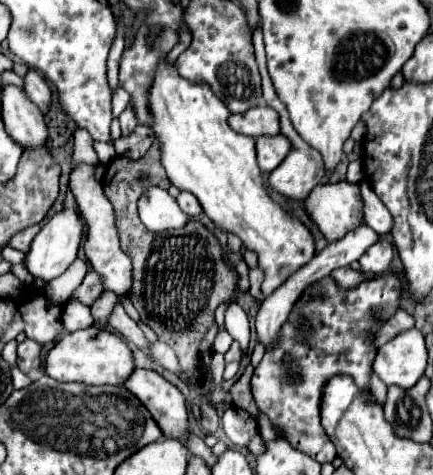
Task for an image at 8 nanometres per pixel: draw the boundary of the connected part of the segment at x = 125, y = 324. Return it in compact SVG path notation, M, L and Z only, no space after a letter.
M116 304L112 308L112 314L108 316L106 324L104 324L108 330L120 334L122 338L134 342L138 348L142 348L143 352L147 355L149 359L152 360L152 357L148 354L148 340L144 338L142 330L138 328L138 324L124 312L124 308L120 304Z

